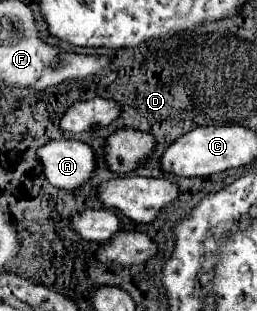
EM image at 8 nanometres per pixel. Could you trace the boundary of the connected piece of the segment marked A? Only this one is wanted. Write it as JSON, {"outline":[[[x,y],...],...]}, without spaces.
{"outline":[[[51,140],[37,150],[47,180],[61,190],[73,192],[85,186],[95,174],[95,152],[79,140]]]}

